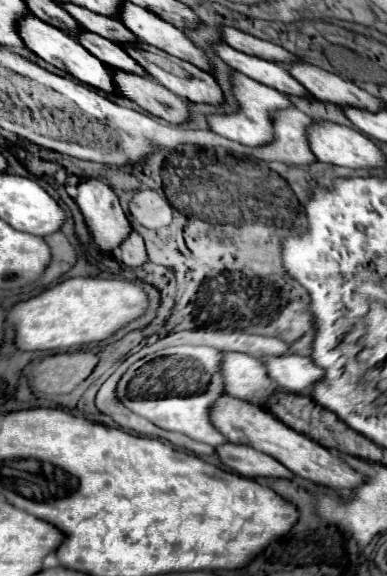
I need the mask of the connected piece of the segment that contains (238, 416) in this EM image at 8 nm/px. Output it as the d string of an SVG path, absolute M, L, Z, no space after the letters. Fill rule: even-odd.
M222 393L218 397L218 401L214 403L214 409L210 411L210 421L216 425L216 429L222 435L226 435L226 439L230 443L248 445L260 453L266 453L266 455L274 457L276 461L280 461L284 467L288 467L294 475L308 479L312 483L320 483L320 485L326 485L332 489L352 489L364 481L364 477L358 471L354 471L344 459L340 459L336 453L328 451L326 447L318 445L316 441L308 439L306 435L290 429L260 403L254 405L250 401L236 399L232 395Z

